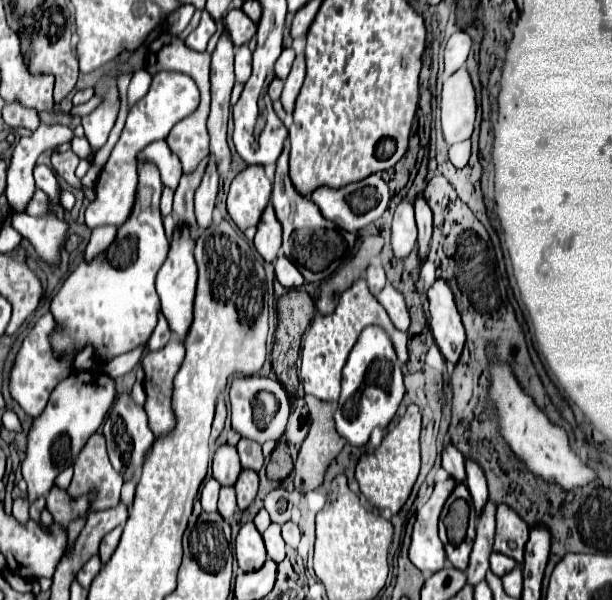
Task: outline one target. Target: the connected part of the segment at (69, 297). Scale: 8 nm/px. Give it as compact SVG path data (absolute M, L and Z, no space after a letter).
M137 159L137 199L129 219L117 229L115 241L97 259L83 259L65 279L59 293L51 299L49 311L57 323L57 331L49 337L55 357L77 355L85 345L93 347L95 361L107 363L139 345L147 345L157 313L161 309L155 291L155 275L169 251L163 231L159 199L163 191L157 165Z

